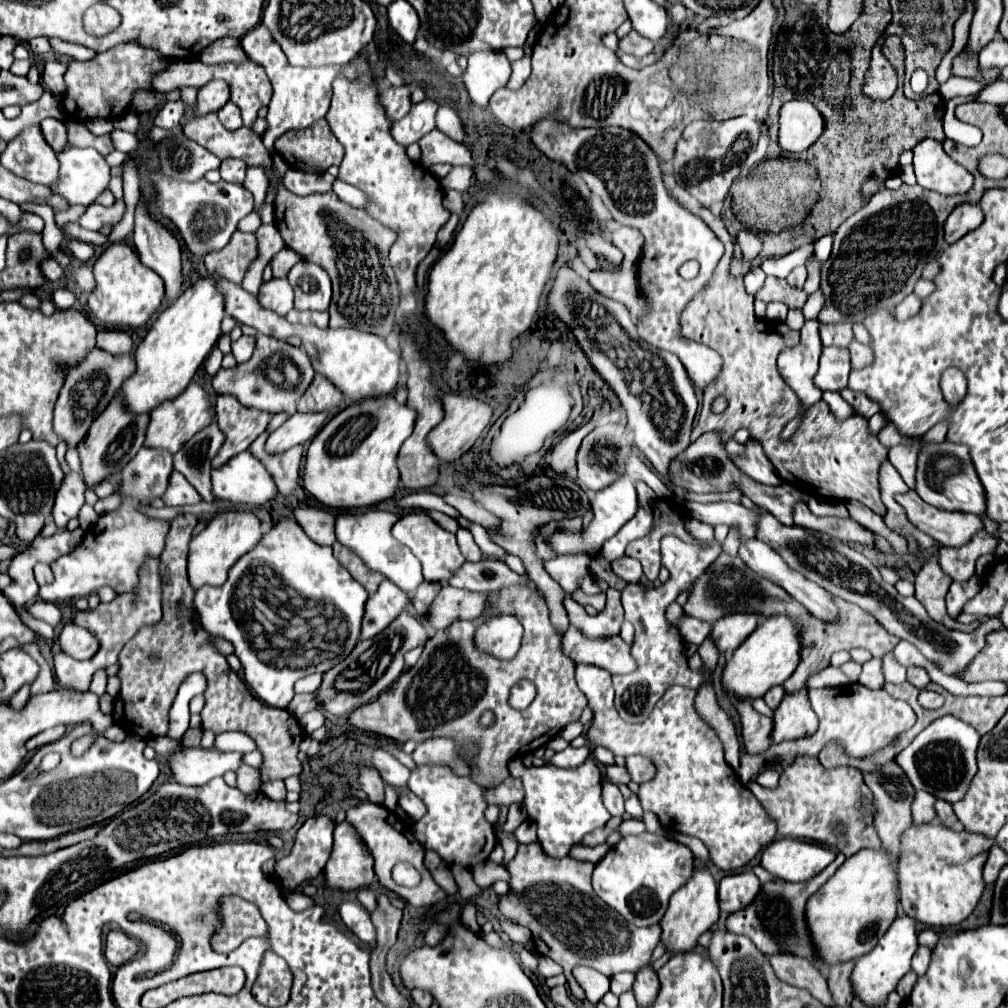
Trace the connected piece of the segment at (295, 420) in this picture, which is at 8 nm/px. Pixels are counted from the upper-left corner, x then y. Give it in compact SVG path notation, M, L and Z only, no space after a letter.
M295 413L267 437L265 451L269 455L279 455L295 445L303 445L311 441L325 423L327 413Z

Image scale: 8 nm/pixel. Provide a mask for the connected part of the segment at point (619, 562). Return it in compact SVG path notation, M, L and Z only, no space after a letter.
M631 557L615 559L611 563L611 567L613 567L614 573L627 583L639 583L641 577L643 577L643 569L641 569L639 561L635 561Z

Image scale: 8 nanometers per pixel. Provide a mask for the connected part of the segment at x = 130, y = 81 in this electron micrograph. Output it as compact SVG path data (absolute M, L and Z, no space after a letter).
M137 41L115 45L113 49L95 55L91 61L71 61L65 73L67 93L63 107L67 115L77 121L87 121L93 117L115 119L131 107L135 91L153 91L151 77L167 69L169 63L171 61L157 49L143 47Z

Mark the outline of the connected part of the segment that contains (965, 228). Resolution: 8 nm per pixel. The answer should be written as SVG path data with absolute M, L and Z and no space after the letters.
M963 203L955 207L945 221L945 243L951 245L959 241L963 235L977 229L981 221L983 221L983 211L979 209L979 205Z

